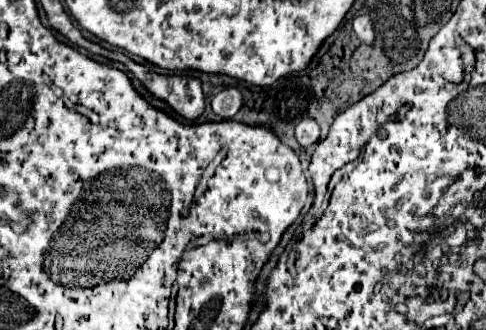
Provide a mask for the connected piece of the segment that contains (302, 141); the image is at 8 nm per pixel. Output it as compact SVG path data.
M304 117L304 119L296 125L294 135L296 135L298 145L302 145L302 147L310 147L310 145L314 145L314 143L320 139L320 127L318 127L316 119L312 119L312 117Z

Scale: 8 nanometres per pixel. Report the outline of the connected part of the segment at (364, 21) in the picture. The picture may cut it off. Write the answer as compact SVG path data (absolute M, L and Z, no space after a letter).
M358 15L354 19L354 31L356 35L364 41L364 43L372 43L374 41L374 31L372 31L372 21L368 15Z

